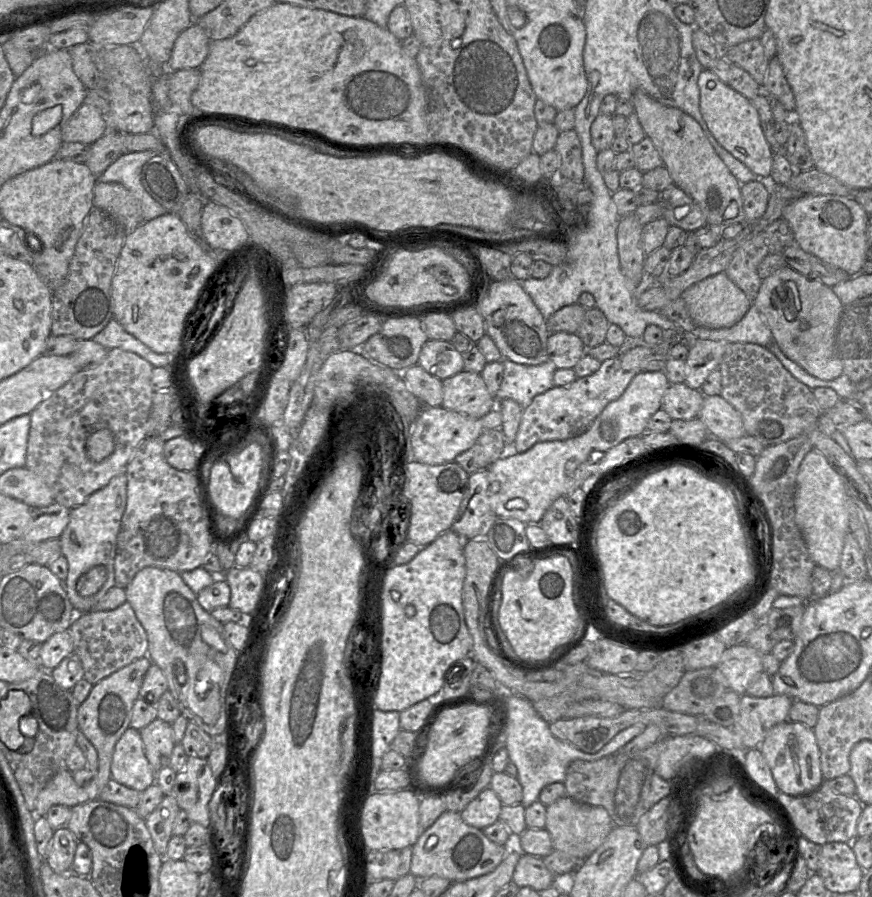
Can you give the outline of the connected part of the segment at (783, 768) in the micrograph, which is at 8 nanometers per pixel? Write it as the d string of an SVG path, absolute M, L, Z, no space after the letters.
M784 721L768 731L759 748L780 791L789 795L808 794L824 782L820 750L813 728L801 722Z

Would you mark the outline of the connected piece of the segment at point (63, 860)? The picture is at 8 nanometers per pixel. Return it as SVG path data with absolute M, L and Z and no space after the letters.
M62 827L54 831L45 862L58 874L71 873L71 866L78 844L75 835Z

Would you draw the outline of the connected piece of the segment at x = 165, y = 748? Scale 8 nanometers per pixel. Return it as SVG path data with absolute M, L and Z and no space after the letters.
M157 718L141 729L145 755L155 772L169 765L175 741L172 725Z

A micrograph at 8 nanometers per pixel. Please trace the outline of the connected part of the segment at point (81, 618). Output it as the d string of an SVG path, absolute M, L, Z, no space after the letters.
M127 601L113 610L77 613L67 631L72 638L73 653L82 663L84 679L92 685L147 656L147 634Z

